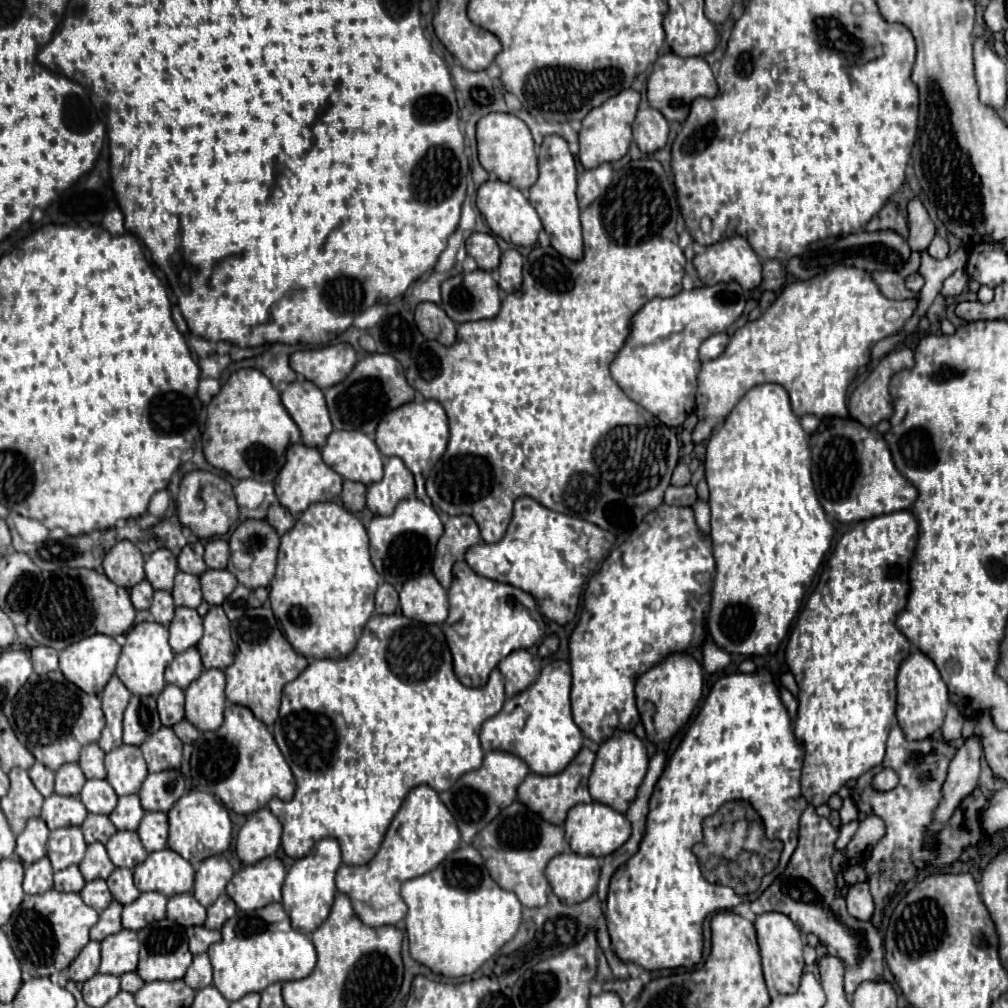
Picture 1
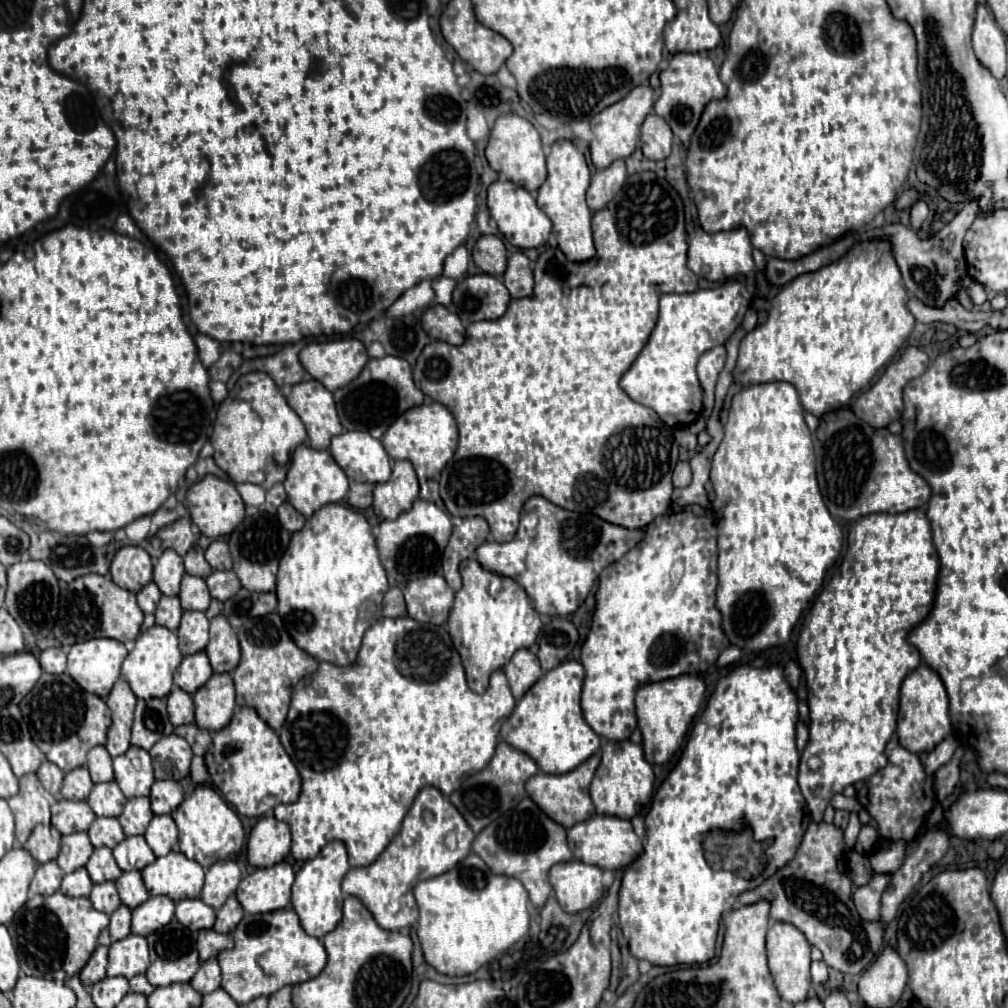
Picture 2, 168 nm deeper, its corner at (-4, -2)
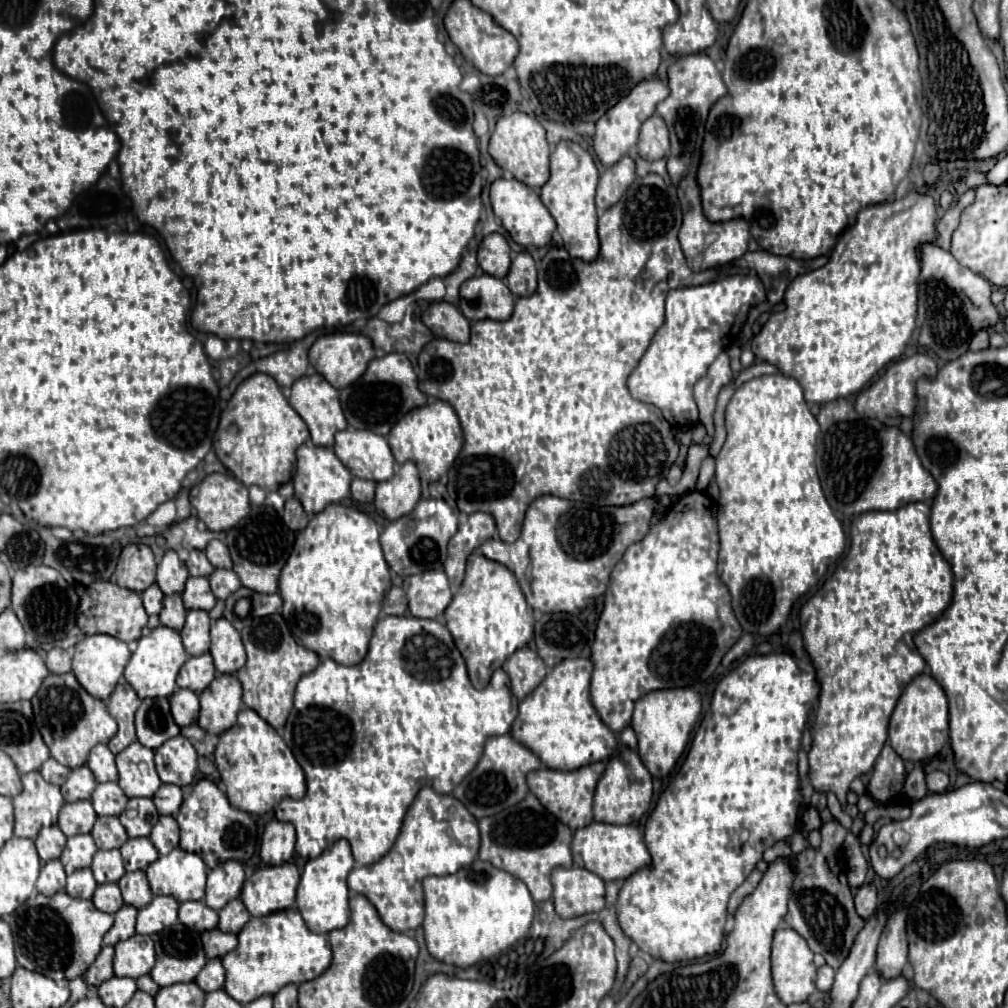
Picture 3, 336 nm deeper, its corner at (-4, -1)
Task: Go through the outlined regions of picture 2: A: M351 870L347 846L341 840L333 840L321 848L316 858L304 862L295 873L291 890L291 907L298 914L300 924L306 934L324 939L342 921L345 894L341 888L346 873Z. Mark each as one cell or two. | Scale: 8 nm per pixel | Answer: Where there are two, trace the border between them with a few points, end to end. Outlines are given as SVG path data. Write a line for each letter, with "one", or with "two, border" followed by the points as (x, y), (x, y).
A: one

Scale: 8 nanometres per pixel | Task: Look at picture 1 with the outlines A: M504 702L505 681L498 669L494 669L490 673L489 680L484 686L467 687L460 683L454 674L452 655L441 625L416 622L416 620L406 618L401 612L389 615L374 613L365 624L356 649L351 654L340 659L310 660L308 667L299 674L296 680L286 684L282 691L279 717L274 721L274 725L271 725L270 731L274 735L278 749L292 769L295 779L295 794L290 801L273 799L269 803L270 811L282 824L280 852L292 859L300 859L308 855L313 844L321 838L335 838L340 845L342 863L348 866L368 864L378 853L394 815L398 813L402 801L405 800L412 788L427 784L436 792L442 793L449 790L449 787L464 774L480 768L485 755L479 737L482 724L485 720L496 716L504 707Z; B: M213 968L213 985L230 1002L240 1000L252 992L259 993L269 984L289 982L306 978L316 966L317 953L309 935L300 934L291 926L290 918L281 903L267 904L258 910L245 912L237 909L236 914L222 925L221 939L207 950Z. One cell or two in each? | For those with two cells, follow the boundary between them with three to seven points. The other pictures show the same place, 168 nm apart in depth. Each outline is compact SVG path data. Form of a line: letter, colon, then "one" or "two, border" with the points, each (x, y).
A: one
B: one

